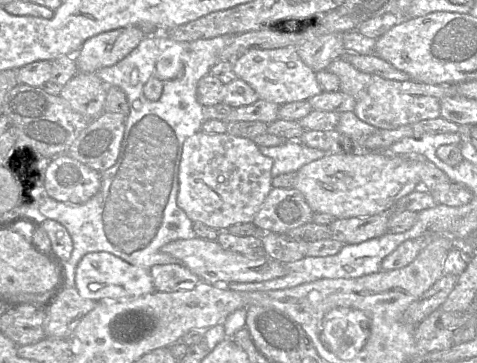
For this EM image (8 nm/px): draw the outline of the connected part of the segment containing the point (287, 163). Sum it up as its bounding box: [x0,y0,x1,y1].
[259,140,344,178]

